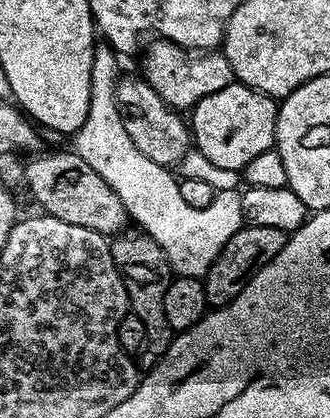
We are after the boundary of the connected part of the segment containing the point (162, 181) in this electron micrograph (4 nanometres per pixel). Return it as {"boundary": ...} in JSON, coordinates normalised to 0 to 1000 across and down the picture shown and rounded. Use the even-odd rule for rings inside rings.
{"boundary":[[[297,105],[279,134],[279,172],[273,175],[273,237],[267,239],[267,278],[255,278],[255,297],[218,323],[221,366],[258,383],[267,402],[291,411],[291,421],[315,428],[315,440],[364,469],[364,488],[376,488],[391,529],[406,531],[427,557],[442,560],[497,603],[515,624],[518,648],[542,665],[621,667],[630,641],[655,622],[655,612],[703,574],[703,565],[736,541],[730,462],[718,452],[652,462],[642,488],[630,498],[570,498],[570,486],[545,469],[542,428],[527,426],[506,400],[473,392],[400,344],[388,316],[376,316],[376,287],[352,249],[352,201],[364,184],[358,167],[361,132],[330,110]]]}

